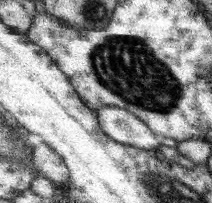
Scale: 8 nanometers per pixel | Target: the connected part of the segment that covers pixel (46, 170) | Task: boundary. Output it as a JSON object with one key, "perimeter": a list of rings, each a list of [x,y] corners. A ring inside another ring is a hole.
{"perimeter":[[[41,142],[33,149],[34,165],[41,175],[65,186],[70,179],[70,169],[63,156],[60,156],[48,143]]]}

